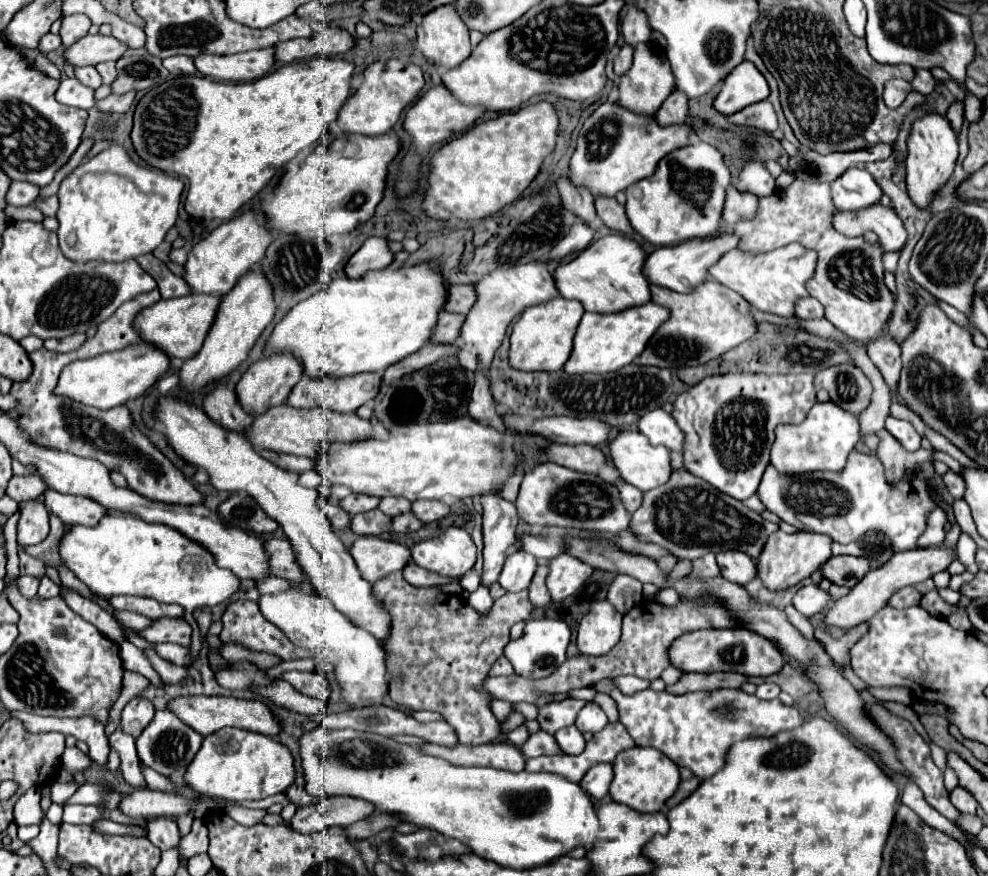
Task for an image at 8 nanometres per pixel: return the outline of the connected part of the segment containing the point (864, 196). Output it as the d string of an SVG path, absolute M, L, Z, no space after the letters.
M852 167L832 183L834 205L842 211L858 211L880 203L882 189L866 169Z

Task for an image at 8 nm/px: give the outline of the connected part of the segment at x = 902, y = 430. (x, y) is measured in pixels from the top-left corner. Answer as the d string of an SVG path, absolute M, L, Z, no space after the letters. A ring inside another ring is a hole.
M888 417L886 419L886 431L890 431L890 435L896 437L906 451L918 451L920 449L922 437L916 433L912 423L896 419L896 417Z

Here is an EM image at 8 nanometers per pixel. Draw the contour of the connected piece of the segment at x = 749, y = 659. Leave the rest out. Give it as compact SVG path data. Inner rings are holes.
M702 629L692 631L674 641L670 647L672 665L682 669L684 673L714 673L714 671L734 671L748 677L768 677L780 673L784 667L784 657L778 649L758 633L748 629Z

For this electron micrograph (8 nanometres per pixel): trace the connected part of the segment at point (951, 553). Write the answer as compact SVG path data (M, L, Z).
M946 543L942 545L932 545L932 549L908 549L906 553L894 553L894 557L882 565L876 571L868 571L862 581L850 589L850 593L834 603L834 607L826 613L826 625L830 627L842 627L842 629L852 629L860 623L868 623L874 613L878 613L886 601L902 587L922 583L930 579L934 573L948 569L948 565L956 559L956 551L948 547Z

